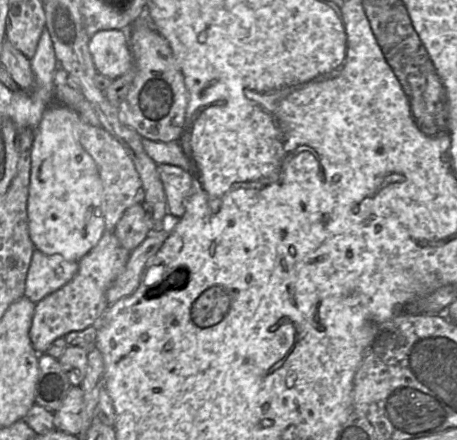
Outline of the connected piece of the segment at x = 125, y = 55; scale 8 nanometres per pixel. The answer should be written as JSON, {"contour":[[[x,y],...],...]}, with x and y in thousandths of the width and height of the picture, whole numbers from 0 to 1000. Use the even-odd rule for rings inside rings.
{"contour":[[[219,68],[195,93],[210,161],[243,180],[271,170],[291,150],[280,75],[274,68]]]}

